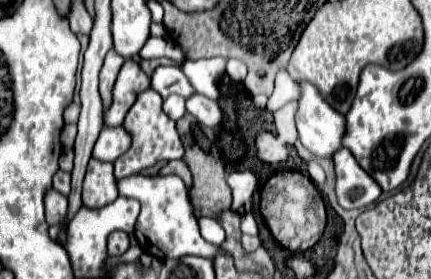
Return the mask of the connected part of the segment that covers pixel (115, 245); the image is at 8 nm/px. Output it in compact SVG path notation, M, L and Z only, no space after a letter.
M116 232L116 234L110 234L108 238L108 254L110 256L122 256L130 246L130 240L128 240L128 234L126 232Z

